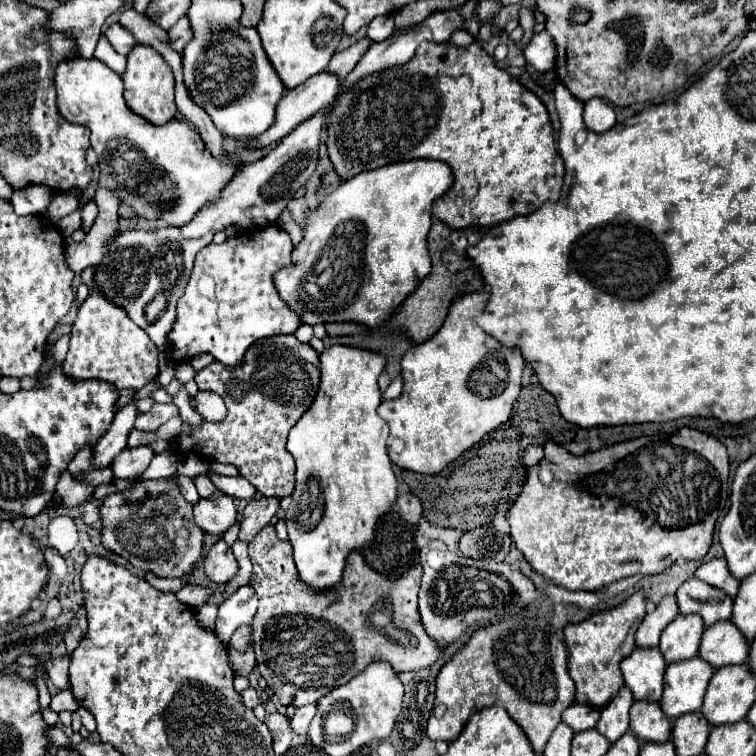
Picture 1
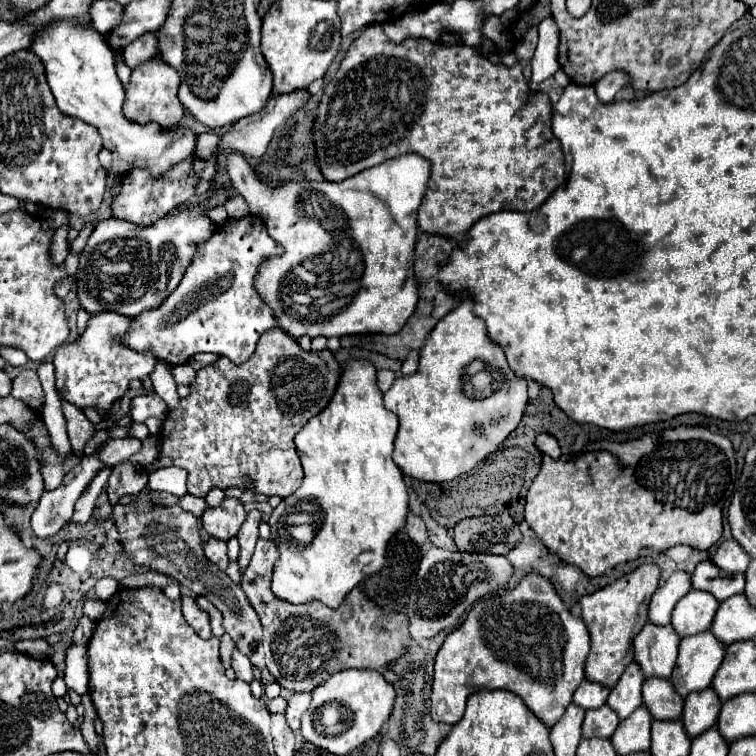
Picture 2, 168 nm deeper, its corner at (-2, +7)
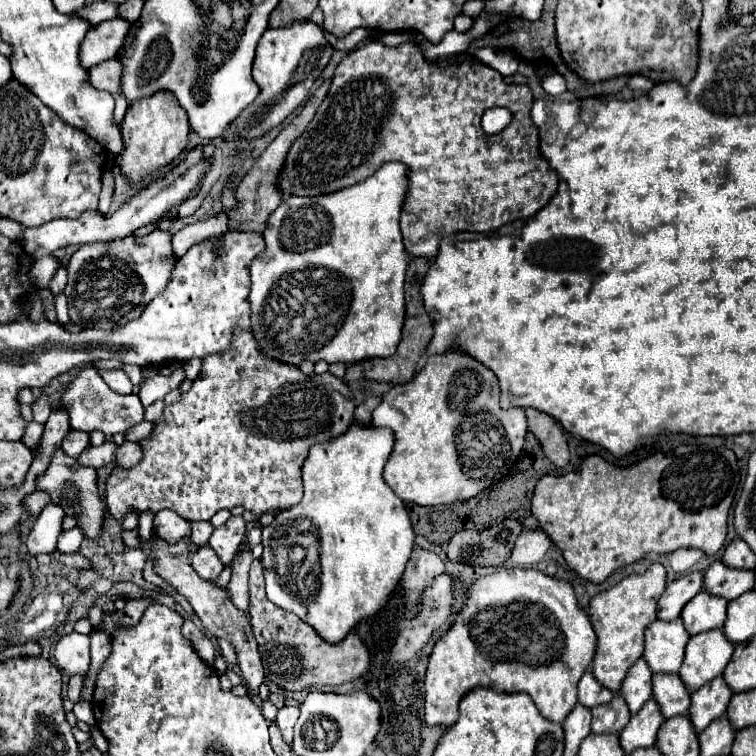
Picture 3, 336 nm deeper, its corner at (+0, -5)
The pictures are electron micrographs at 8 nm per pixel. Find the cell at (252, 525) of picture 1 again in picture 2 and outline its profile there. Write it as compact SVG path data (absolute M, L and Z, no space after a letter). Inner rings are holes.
M251 510L237 534L239 538L239 546L241 546L241 552L239 552L239 568L241 568L241 574L245 572L245 568L249 566L249 560L253 556L253 548L255 548L255 542L259 538L257 534L257 526L261 522L261 512L259 510Z

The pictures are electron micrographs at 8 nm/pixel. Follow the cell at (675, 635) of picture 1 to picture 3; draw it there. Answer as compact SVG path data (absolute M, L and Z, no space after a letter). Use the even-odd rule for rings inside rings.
M699 592L693 600L689 600L681 612L681 620L685 624L685 630L689 636L709 632L715 628L721 628L725 622L727 602L725 598L711 596L707 592Z

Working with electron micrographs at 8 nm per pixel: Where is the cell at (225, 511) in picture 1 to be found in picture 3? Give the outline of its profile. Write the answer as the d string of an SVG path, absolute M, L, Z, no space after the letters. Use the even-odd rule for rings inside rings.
M231 516L223 526L215 528L207 546L211 546L223 564L231 564L237 554L239 544L245 538L245 520L243 516Z

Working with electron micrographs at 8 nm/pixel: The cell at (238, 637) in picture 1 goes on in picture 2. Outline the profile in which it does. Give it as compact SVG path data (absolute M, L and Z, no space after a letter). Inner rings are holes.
M145 492L145 500L141 496L123 498L117 506L113 506L115 526L121 534L123 552L129 560L139 566L161 572L169 578L175 578L181 586L193 590L199 596L205 596L219 612L223 614L223 628L233 638L235 646L249 656L251 664L259 670L265 668L263 644L261 644L261 622L253 612L245 592L237 582L233 582L223 570L207 560L201 546L201 522L191 514L181 510L179 498L165 492Z

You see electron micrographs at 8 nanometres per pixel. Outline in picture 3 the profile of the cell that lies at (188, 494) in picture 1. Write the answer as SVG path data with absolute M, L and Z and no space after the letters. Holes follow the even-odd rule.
M191 520L189 524L191 524L191 542L197 544L197 546L203 546L203 544L209 540L211 532L213 532L211 522L197 522L197 520Z

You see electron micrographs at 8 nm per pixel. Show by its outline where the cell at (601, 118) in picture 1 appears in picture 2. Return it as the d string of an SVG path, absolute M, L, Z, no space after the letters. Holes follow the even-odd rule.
M609 72L607 76L603 76L597 84L595 84L595 92L599 96L601 102L613 102L615 94L627 86L631 80L631 76L627 76L627 72Z

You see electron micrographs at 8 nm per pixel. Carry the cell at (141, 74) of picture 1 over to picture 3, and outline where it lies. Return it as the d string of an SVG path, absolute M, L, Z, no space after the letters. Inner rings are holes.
M155 92L153 96L141 98L137 100L137 104L129 106L121 124L121 134L125 142L125 150L121 154L121 172L127 180L137 182L157 168L169 164L185 150L189 120L171 92Z

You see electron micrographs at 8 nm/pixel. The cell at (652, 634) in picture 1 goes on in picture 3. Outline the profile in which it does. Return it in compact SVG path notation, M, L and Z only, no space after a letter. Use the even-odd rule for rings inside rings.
M691 572L675 582L669 582L661 600L657 602L657 620L677 620L683 606L703 590L703 574Z

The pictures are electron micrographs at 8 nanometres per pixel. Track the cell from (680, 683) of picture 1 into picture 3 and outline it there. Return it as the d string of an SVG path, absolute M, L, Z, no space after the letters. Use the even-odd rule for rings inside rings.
M709 630L699 636L691 636L685 648L685 660L679 676L689 692L709 684L709 680L723 674L731 660L735 646L723 636L723 630Z

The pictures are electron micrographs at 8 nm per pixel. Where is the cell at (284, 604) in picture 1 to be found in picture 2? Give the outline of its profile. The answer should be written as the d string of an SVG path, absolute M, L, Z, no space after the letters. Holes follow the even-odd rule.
M257 540L255 554L247 572L243 574L241 588L245 590L251 606L263 624L263 646L267 648L267 670L277 682L291 692L313 692L329 676L347 670L381 670L385 664L395 662L401 650L409 644L409 628L405 614L391 614L369 600L359 588L347 594L341 608L331 610L325 604L287 604L271 592L271 568L277 550L273 540Z

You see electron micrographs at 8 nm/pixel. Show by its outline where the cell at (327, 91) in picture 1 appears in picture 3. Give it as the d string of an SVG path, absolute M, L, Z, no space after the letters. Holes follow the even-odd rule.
M193 146L187 152L185 160L179 162L169 174L155 178L143 190L139 190L137 194L131 194L111 216L101 216L99 212L85 212L85 216L81 216L77 220L57 218L57 220L51 220L51 222L43 224L43 226L27 228L25 234L23 234L23 248L31 258L37 260L45 254L53 254L61 246L93 244L93 242L105 242L105 240L117 240L117 238L133 236L141 226L153 224L165 212L169 212L171 208L179 206L181 202L191 198L195 188L199 188L203 178L209 174L211 166L213 166L213 158L203 156L203 146Z

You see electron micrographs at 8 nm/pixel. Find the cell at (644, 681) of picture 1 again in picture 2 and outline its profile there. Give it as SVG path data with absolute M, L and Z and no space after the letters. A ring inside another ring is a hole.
M647 622L635 636L635 662L643 668L645 676L669 678L677 660L681 636L671 624L657 626Z

